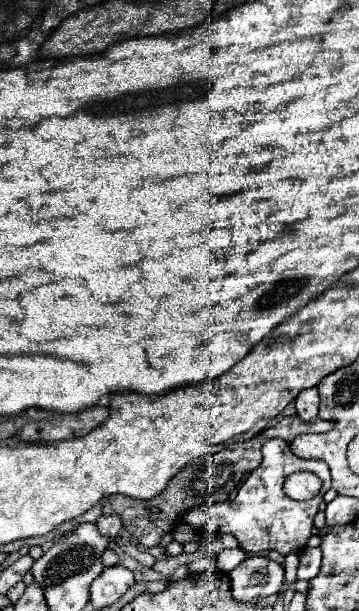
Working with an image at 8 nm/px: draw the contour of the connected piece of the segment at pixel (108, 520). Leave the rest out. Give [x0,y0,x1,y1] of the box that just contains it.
[96,514,122,538]

